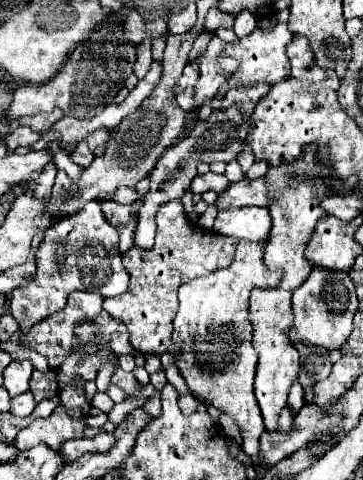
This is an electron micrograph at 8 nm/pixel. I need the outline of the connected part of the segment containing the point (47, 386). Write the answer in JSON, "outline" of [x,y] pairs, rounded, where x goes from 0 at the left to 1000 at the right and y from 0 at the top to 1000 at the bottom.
{"outline":[[[94,773],[88,790],[83,790],[83,815],[94,819],[99,835],[149,827],[160,815],[160,798],[154,798],[154,781],[149,773],[116,777],[116,773]]]}

